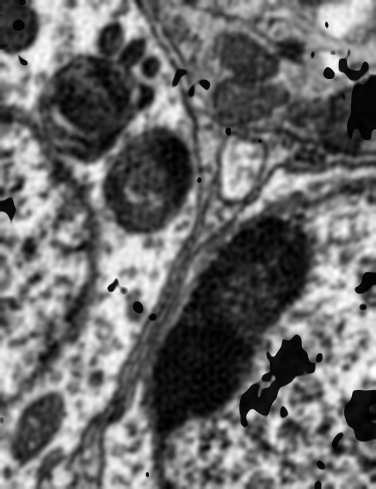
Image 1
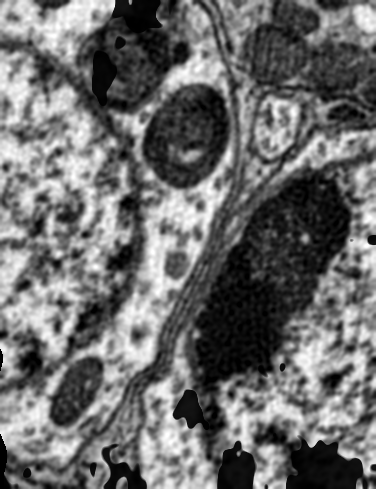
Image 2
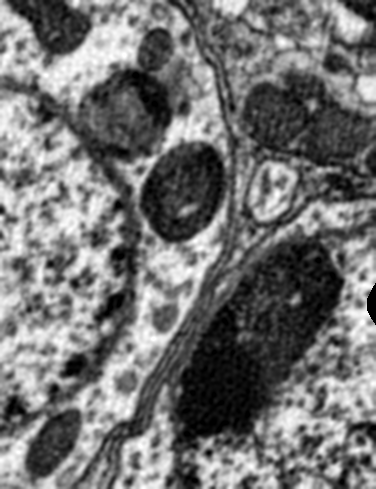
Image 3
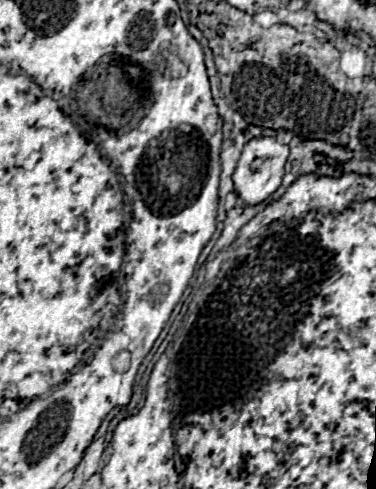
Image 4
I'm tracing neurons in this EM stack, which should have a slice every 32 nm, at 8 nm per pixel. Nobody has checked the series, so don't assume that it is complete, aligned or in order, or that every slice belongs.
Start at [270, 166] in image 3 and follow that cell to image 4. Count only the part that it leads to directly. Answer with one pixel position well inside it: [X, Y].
[254, 186]

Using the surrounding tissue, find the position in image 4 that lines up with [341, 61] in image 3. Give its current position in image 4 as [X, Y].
[326, 36]

